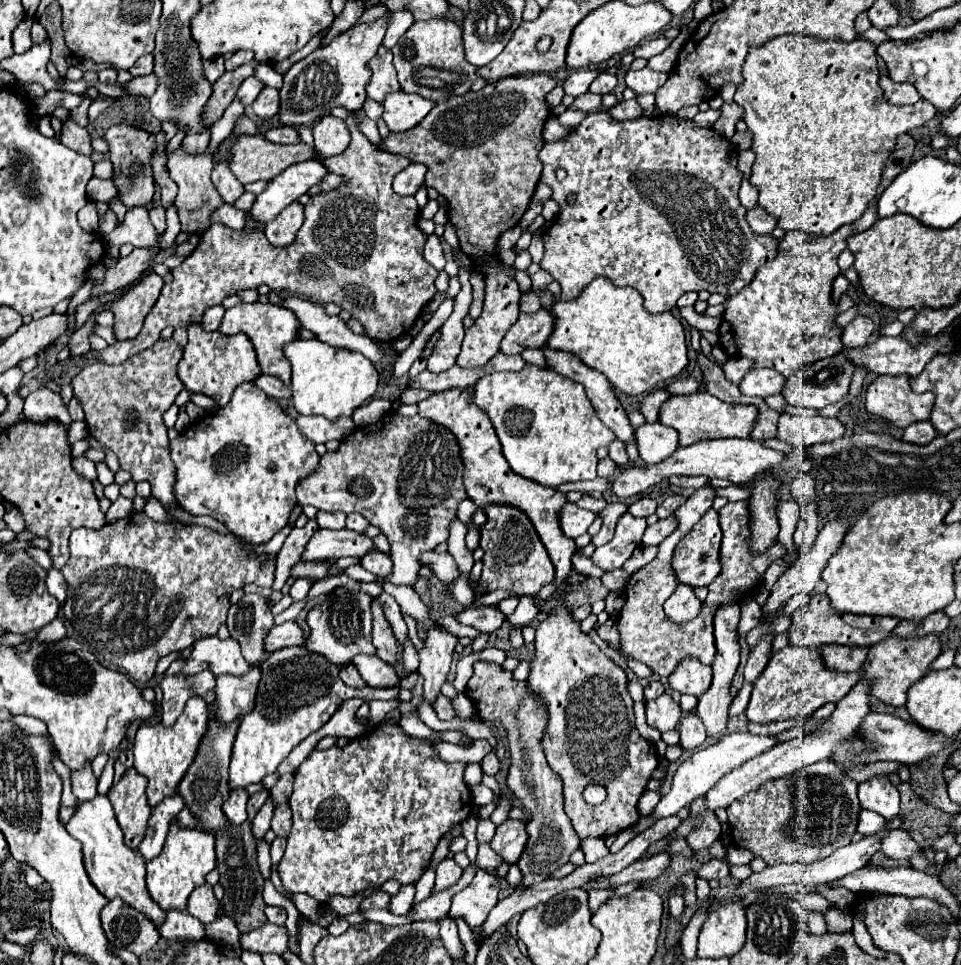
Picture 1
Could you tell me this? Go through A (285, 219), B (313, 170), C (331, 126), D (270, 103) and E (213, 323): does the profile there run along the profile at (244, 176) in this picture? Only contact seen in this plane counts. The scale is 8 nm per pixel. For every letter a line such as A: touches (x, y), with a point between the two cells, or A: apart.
A: apart
B: touches (293, 163)
C: touches (318, 152)
D: apart
E: apart

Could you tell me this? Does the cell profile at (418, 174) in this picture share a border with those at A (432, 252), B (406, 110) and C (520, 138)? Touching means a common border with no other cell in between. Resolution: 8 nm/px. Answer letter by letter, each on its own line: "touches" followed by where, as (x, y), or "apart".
A: apart
B: apart
C: touches (425, 166)

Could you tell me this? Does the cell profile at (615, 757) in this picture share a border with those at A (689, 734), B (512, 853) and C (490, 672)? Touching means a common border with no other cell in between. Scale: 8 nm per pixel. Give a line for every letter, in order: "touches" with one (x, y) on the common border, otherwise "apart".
A: apart
B: apart
C: touches (547, 761)

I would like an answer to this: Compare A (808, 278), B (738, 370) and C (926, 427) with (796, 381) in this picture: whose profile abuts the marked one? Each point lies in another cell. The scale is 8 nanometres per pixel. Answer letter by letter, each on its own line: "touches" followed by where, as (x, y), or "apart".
A: touches (814, 362)
B: apart
C: apart

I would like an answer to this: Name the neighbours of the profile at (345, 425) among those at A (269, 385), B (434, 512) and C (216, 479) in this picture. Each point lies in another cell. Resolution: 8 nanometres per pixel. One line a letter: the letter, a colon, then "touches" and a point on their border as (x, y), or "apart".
A: apart
B: touches (348, 434)
C: touches (302, 433)

